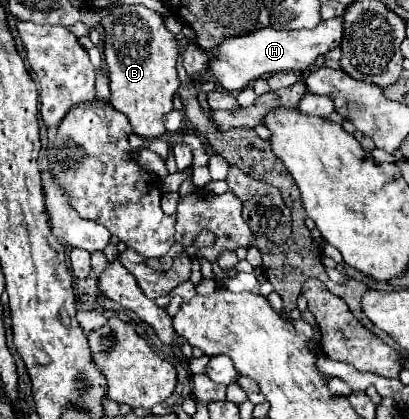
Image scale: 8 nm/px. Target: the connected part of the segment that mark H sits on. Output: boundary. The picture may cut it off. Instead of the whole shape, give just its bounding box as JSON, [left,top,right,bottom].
[209,18,343,92]

